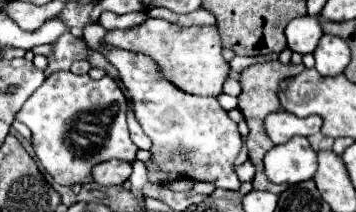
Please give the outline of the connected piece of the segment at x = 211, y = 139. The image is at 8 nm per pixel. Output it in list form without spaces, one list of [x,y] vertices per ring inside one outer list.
[[[90,24],[84,28],[84,42],[92,50],[104,54],[118,68],[120,78],[130,92],[136,120],[152,140],[152,158],[146,162],[148,180],[152,184],[166,184],[174,178],[186,176],[196,182],[210,182],[216,188],[238,190],[242,182],[234,172],[234,160],[242,148],[242,138],[236,122],[230,120],[218,100],[182,94],[182,90],[170,86],[170,82],[158,74],[158,66],[142,54],[130,54],[128,50],[110,50],[110,54],[106,54],[100,44],[102,34],[106,34],[106,30],[100,24]]]

